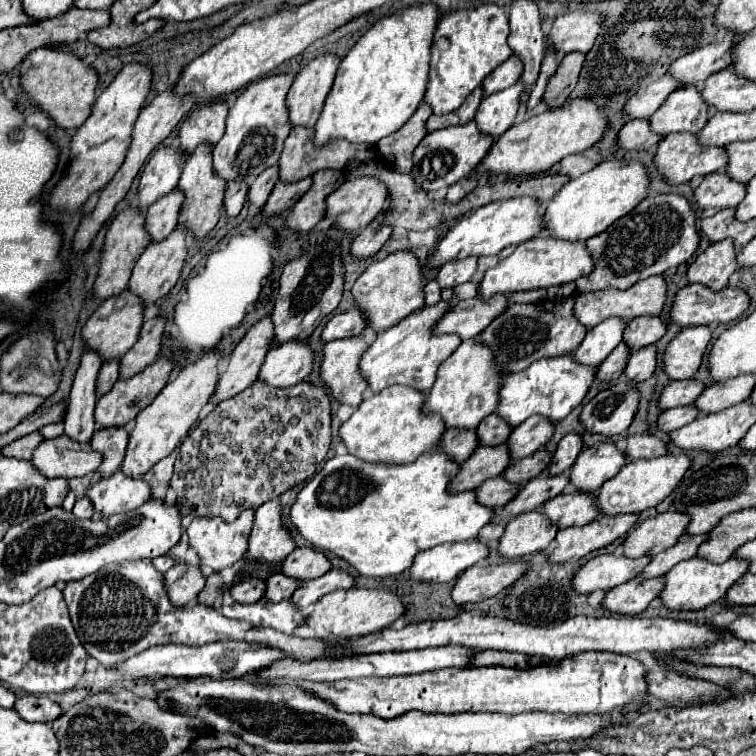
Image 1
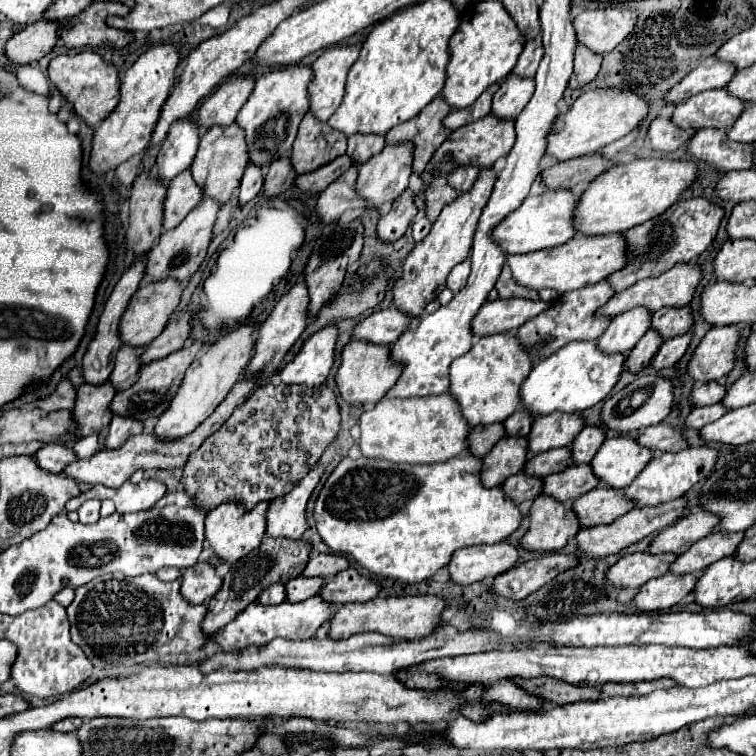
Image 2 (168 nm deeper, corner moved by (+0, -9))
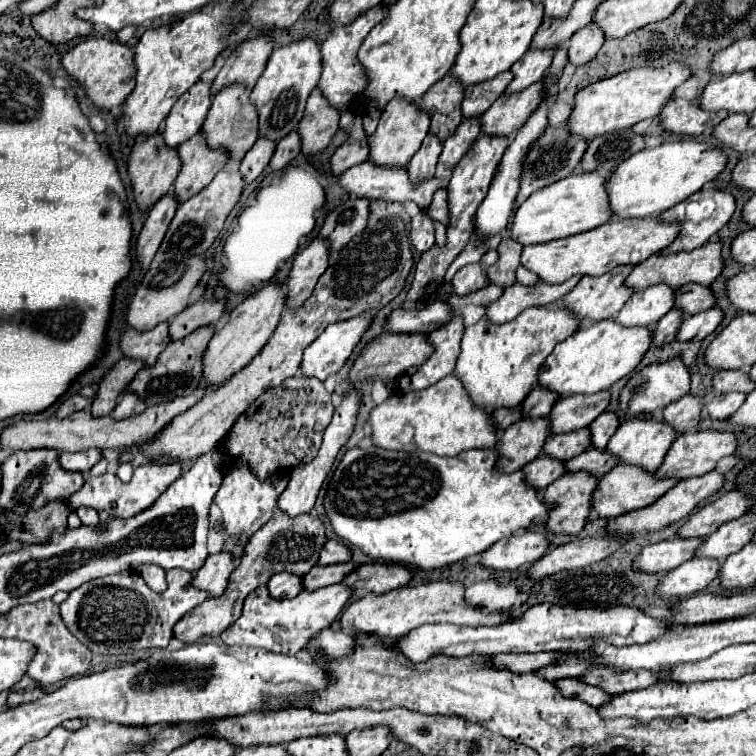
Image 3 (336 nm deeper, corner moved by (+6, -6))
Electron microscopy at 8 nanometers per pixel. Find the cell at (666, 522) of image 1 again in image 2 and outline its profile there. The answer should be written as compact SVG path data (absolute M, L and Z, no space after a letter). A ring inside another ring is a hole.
M698 511L690 513L670 527L662 529L658 537L648 547L650 553L676 553L682 555L682 551L688 551L698 539L704 539L706 535L712 535L716 529L718 519L714 513Z

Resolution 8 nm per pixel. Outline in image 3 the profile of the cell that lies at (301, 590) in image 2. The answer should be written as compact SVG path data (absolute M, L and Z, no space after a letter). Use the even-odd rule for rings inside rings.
M354 562L332 564L332 566L314 566L306 576L302 576L302 588L314 592L318 588L338 584L348 572L352 572L352 568L356 568Z

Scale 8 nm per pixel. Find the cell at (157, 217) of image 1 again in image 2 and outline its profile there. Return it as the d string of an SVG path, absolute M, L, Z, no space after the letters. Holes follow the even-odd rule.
M190 167L176 175L168 185L166 207L164 207L164 229L176 227L204 197L202 187L194 181Z

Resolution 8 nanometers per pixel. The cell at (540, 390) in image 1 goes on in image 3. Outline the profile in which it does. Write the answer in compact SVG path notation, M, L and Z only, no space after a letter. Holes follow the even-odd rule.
M614 320L596 322L556 344L552 354L540 366L536 384L556 392L558 396L596 394L608 390L638 366L644 352L650 348L650 336L652 332L648 328L622 328Z

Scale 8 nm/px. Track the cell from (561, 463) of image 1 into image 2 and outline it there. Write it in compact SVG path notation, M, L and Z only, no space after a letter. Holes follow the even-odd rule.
M596 425L584 427L582 433L572 443L572 463L590 463L590 459L594 459L604 439L606 435L602 427L596 427Z

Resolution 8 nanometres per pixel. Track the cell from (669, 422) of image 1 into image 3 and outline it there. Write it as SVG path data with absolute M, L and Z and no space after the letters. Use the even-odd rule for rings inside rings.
M740 392L718 394L718 396L710 398L710 400L704 404L704 410L708 412L708 416L710 416L712 420L724 420L724 418L732 416L732 412L736 412L742 402L744 402L744 394L740 394Z

